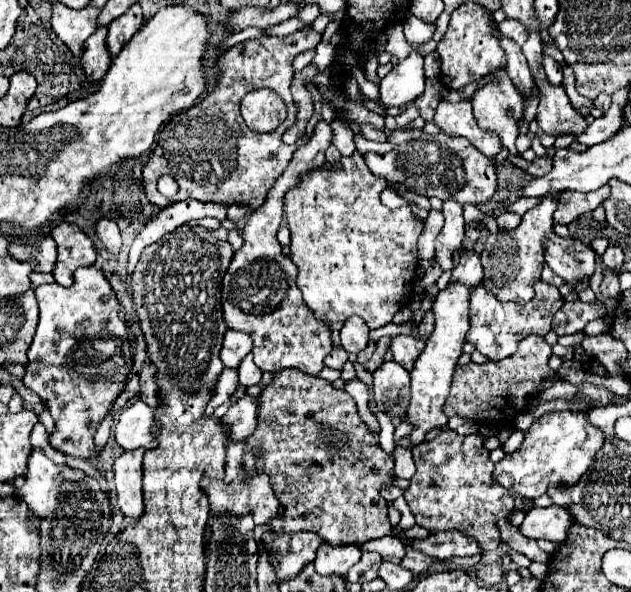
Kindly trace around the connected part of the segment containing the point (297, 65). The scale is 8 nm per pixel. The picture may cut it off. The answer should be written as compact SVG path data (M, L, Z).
M308 50L306 52L299 54L293 62L294 72L299 72L304 67L309 65L312 62L314 56L315 50Z

